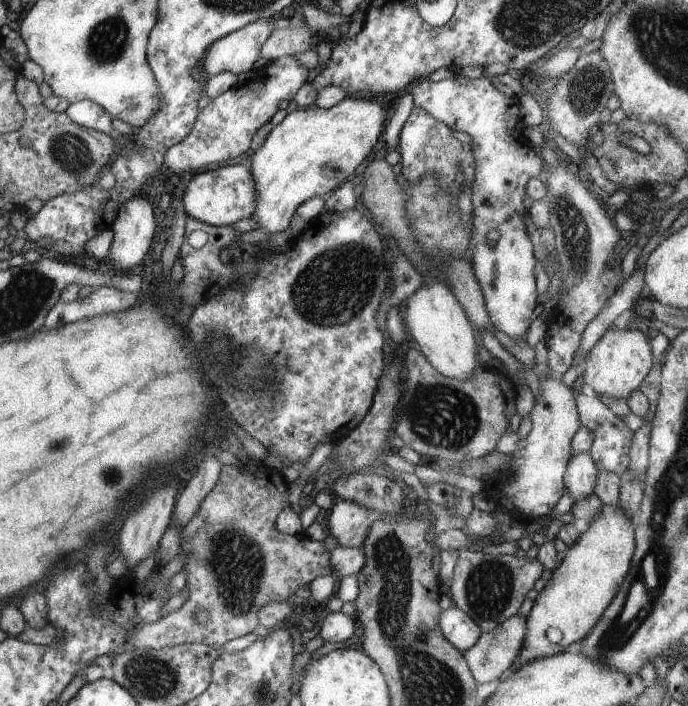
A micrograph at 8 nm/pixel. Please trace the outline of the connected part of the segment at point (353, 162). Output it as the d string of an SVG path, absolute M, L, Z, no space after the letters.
M354 96L344 97L329 109L316 105L289 109L284 120L270 131L265 143L250 156L258 192L258 207L252 219L260 222L260 229L282 232L302 202L314 196L324 198L324 194L338 189L338 184L368 158L391 111L392 106L380 98Z

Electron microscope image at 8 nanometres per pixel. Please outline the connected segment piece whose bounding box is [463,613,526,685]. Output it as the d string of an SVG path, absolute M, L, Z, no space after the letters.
M517 613L492 632L480 635L479 641L463 653L478 685L498 680L515 664L526 634L525 626L526 621Z

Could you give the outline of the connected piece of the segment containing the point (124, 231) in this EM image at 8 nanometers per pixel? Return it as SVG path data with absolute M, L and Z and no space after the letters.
M133 196L126 206L120 210L119 214L116 215L114 222L111 224L111 229L114 232L112 238L111 247L105 263L106 267L116 262L116 271L128 271L134 272L133 267L138 266L142 263L142 259L146 256L150 244L152 244L152 238L156 232L156 218L152 211L152 205L147 199L139 196Z

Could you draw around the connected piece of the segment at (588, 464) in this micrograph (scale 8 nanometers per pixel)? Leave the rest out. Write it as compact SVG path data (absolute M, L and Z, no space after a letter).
M589 453L571 455L564 482L573 503L580 502L594 493L597 473L598 470Z

